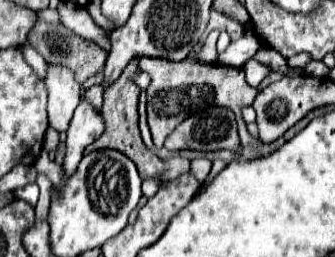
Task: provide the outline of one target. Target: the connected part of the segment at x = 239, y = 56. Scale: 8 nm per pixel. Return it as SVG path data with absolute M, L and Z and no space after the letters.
M246 33L242 39L232 41L228 45L228 49L218 55L218 63L224 67L242 67L248 59L254 57L256 51L258 51L256 37L248 37L248 33Z

